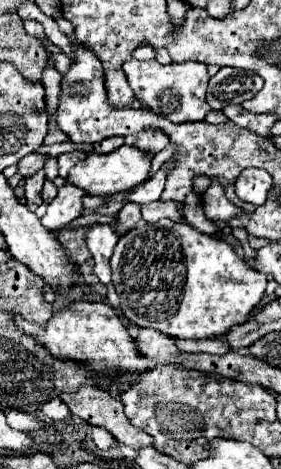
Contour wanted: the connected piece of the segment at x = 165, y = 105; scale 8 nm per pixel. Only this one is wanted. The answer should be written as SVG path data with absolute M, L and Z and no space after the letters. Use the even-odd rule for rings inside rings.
M156 59L154 61L128 61L124 63L124 73L128 79L130 89L134 91L134 97L142 101L142 105L156 115L162 115L170 119L172 123L194 123L204 121L206 113L210 111L206 103L206 85L208 85L208 69L204 63L170 63L162 65Z

